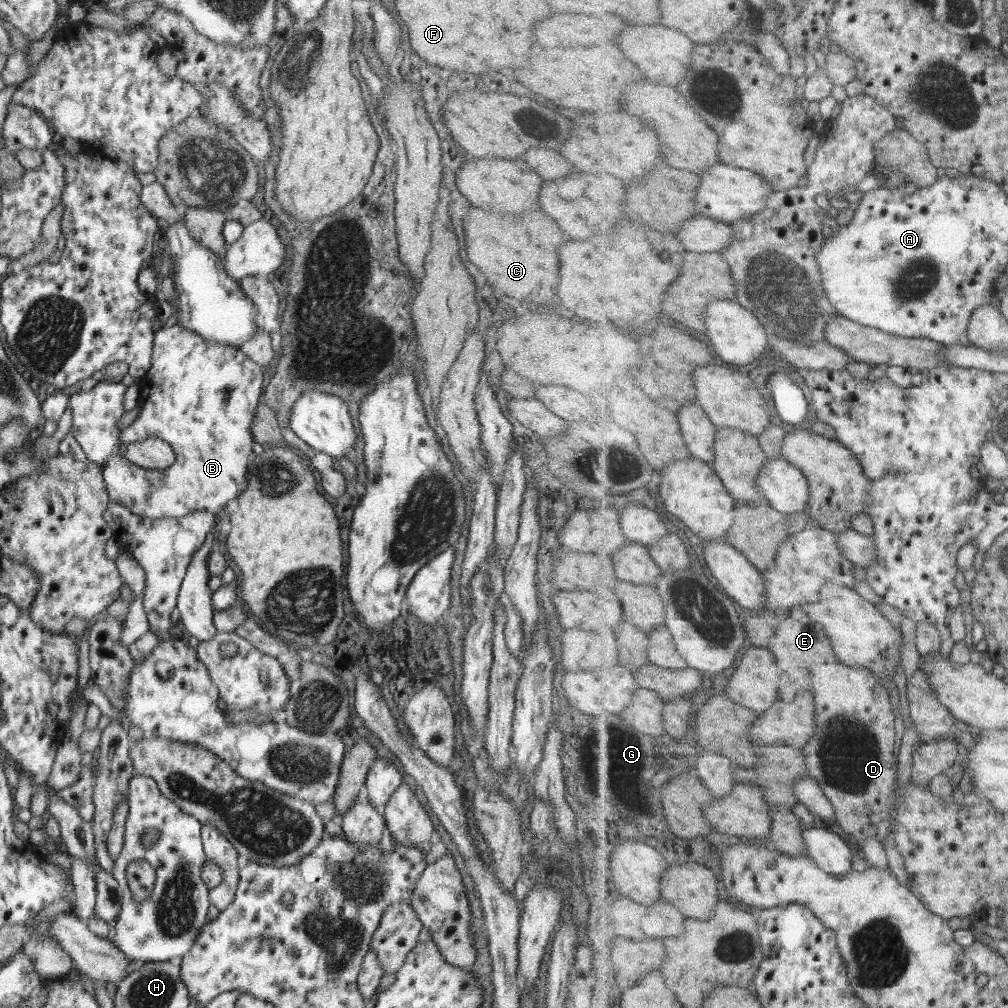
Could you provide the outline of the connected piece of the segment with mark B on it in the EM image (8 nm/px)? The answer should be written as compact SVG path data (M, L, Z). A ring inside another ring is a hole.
M179 324L167 328L162 326L154 333L154 336L151 368L140 383L139 416L128 426L128 428L124 428L122 433L120 433L120 443L118 443L118 450L120 450L120 453L109 457L101 466L102 478L105 482L107 493L109 494L109 500L117 501L120 505L128 508L137 516L152 519L160 519L163 517L178 518L198 511L212 512L212 514L216 515L220 510L226 508L230 500L235 500L236 497L239 497L240 492L246 488L248 462L252 460L252 457L256 456L253 452L253 446L256 440L254 440L254 435L252 435L252 423L254 418L256 418L256 410L258 410L263 395L262 384L264 384L264 382L262 367L248 359L239 347L230 346L229 344L218 344L206 340L197 332L192 332ZM156 439L164 440L172 447L175 463L171 464L168 468L165 468L164 470L142 468L141 466L130 462L127 458L122 457L122 452L124 452L124 448L126 448L128 444Z

